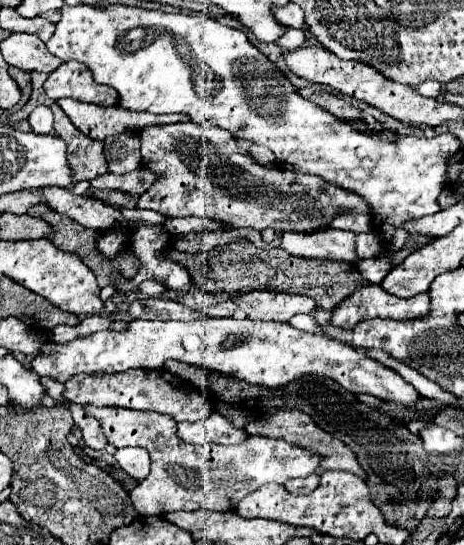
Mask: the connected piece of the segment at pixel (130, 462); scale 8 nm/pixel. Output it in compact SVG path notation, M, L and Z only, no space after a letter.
M119 448L115 452L115 460L133 480L143 480L149 476L151 458L143 448Z

